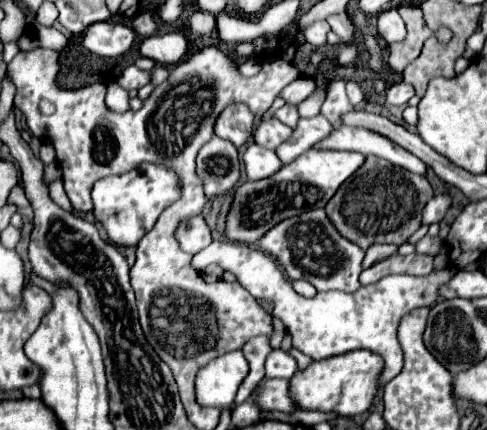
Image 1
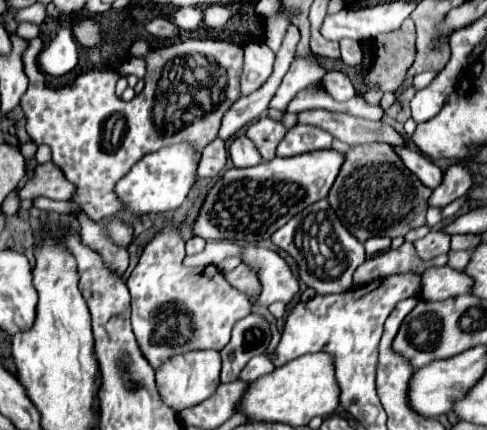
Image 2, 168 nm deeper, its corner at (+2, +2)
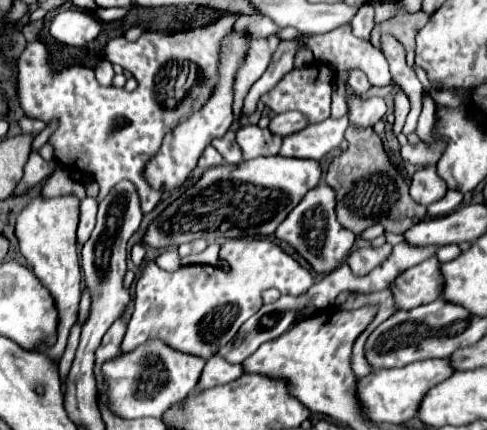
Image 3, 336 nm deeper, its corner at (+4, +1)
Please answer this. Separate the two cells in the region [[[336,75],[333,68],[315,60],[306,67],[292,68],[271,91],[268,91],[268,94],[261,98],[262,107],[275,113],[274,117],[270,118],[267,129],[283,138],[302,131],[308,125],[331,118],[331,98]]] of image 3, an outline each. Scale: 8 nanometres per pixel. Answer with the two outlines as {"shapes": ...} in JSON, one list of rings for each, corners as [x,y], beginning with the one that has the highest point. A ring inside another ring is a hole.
{"shapes":[[[[315,60],[306,67],[292,68],[271,91],[268,91],[268,94],[261,98],[260,104],[275,114],[299,112],[306,117],[309,125],[320,123],[331,118],[331,98],[336,75],[333,68]]],[[[289,111],[287,113],[274,114],[274,117],[270,118],[267,129],[283,138],[302,131],[308,125],[308,120],[304,115],[296,111]]]]}

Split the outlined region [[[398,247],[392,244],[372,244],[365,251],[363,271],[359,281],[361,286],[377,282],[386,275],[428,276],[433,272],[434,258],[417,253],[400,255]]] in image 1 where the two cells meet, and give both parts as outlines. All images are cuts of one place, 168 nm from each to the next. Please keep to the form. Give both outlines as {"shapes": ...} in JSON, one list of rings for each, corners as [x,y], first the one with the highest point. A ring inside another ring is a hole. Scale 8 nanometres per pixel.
{"shapes":[[[[377,243],[372,244],[370,248],[365,251],[365,257],[363,260],[363,269],[370,268],[370,266],[376,264],[376,262],[381,262],[389,256],[397,254],[398,247],[392,244]]],[[[416,251],[407,255],[397,253],[381,262],[376,262],[370,268],[363,269],[359,281],[361,286],[366,286],[377,282],[386,275],[428,276],[433,272],[434,258]]]]}

